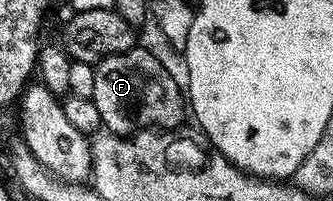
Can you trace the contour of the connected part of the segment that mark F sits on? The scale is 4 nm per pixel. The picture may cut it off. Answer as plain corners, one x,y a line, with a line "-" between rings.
135,45
130,51
102,59
94,67
94,98
96,110
102,118
101,126
111,135
123,137
133,135
136,131
147,129
178,129
182,123
182,107
184,111
184,91
170,71
150,51
141,51

